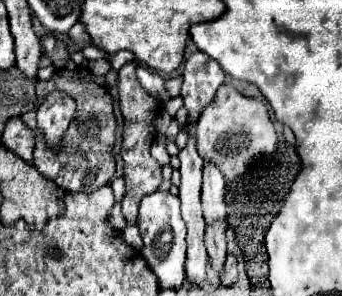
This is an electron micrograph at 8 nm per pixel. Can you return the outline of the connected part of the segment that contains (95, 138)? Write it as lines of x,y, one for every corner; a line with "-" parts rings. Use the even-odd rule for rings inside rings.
61,69
55,73
55,79
49,81
39,81
37,83
37,95
39,99
43,99
47,93
51,91
63,91
69,93
69,97
73,97
77,101
77,115
73,119
73,125
69,125
69,129
65,131
65,139
61,139
59,149
51,147
45,143
45,139
41,137
37,125
35,125
35,113
25,113
21,119
33,129
35,137
37,137
37,145
35,145
35,167
37,171
55,181
61,189
69,191
69,193
91,193
95,189
99,189
101,185
109,183
109,179
115,173
115,159
113,159
113,143
115,143
115,115
113,115
113,101
107,93
107,89
103,85
97,85
89,79
83,79
79,75
79,71
69,71
69,69

